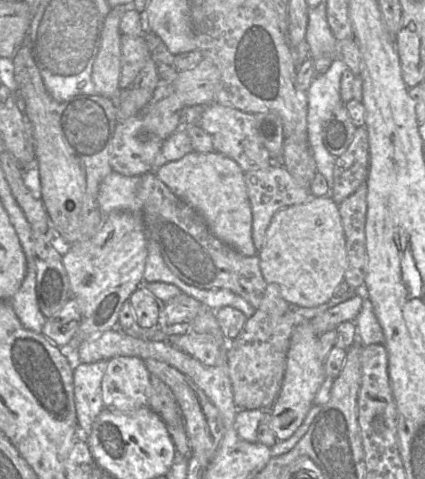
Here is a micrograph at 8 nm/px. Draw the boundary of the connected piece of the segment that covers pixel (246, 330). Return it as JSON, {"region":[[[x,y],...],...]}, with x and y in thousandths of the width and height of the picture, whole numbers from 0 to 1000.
{"region":[[[692,645],[664,660],[602,647],[579,668],[567,695],[546,712],[534,712],[532,749],[551,841],[562,856],[635,856],[642,848],[661,812],[682,704],[701,670]]]}

